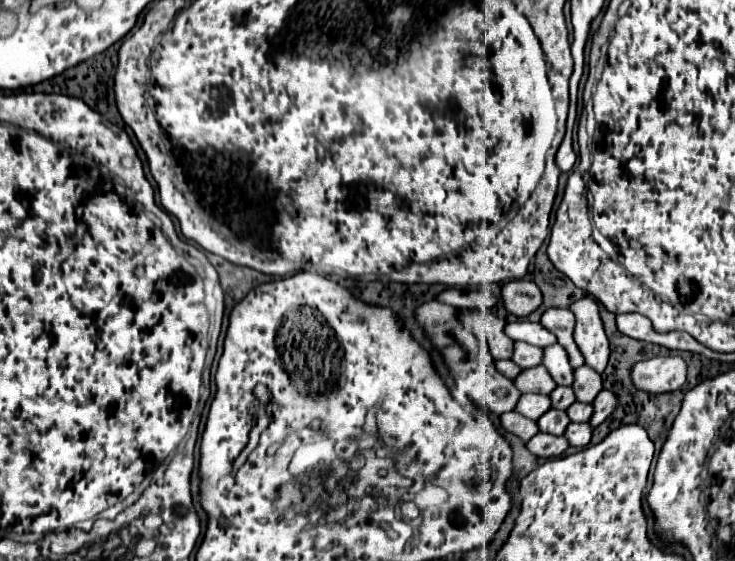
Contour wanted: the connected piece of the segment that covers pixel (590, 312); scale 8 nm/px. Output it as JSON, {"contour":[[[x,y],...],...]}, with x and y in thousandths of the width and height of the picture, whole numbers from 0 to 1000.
{"contour":[[[793,529],[774,547],[782,558],[782,611],[799,640],[799,651],[810,654],[810,661],[820,665],[829,643],[829,604],[820,586],[820,572],[815,561],[815,540],[807,529]]]}

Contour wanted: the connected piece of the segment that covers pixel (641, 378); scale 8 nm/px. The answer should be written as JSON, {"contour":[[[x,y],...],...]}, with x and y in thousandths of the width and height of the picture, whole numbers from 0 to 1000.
{"contour":[[[927,633],[888,636],[859,658],[864,690],[886,701],[907,701],[924,693],[935,679],[935,643]]]}

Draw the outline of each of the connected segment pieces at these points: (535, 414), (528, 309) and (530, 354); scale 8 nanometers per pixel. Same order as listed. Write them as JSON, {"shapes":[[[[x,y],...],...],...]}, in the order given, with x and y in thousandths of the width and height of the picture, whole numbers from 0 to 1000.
{"shapes":[[[[714,701],[712,711],[706,711],[706,725],[701,725],[709,740],[717,740],[720,747],[733,747],[739,736],[750,729],[750,708],[747,704],[725,704]]],[[[701,497],[684,508],[687,551],[701,565],[722,561],[739,537],[733,512],[720,497]]],[[[703,608],[703,611],[701,611],[698,643],[701,643],[706,654],[712,654],[712,658],[731,654],[731,651],[736,651],[736,643],[739,643],[739,622],[736,622],[736,619],[728,619],[728,615],[720,615],[720,611],[714,611],[714,608]]]]}

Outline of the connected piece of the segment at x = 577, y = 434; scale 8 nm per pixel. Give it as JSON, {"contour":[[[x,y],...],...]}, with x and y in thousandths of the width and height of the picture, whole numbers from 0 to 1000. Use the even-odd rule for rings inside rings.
{"contour":[[[777,754],[769,768],[769,779],[780,797],[799,797],[807,775],[807,761],[801,754]]]}

